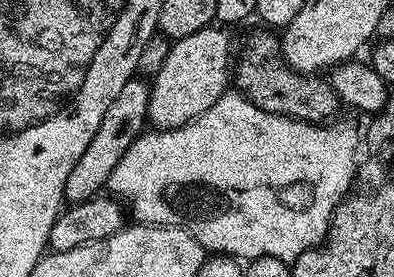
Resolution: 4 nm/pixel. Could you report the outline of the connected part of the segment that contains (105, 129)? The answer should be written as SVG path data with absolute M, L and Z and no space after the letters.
M134 76L127 84L123 84L123 92L111 100L111 108L107 108L107 113L99 123L99 132L91 136L91 144L87 144L83 156L75 160L71 176L67 176L66 203L86 202L89 198L98 197L108 187L111 172L115 172L115 164L123 160L131 144L146 129L149 120L149 87L150 83L144 77Z

